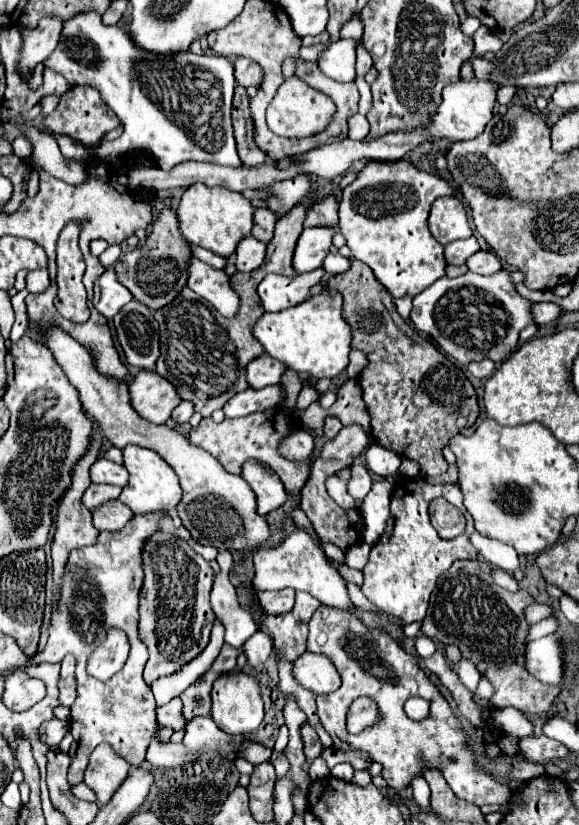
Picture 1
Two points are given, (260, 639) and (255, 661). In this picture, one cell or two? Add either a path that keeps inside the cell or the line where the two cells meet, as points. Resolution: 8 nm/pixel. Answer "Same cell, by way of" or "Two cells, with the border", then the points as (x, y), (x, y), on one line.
Same cell, by way of (254, 650)

